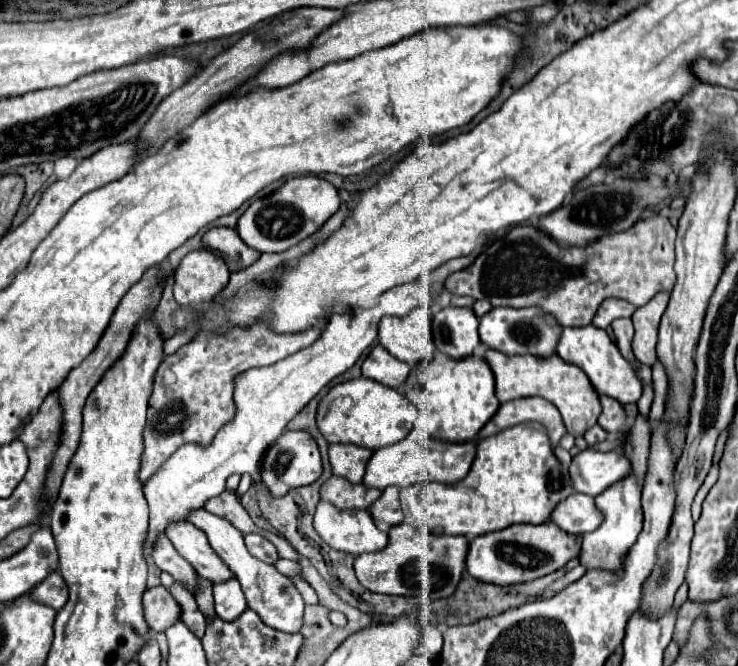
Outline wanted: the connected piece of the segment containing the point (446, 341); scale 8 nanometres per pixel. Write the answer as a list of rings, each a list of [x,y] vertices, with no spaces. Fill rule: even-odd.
[[[447,306],[433,316],[433,338],[439,352],[451,358],[471,356],[479,346],[477,316],[471,308]]]

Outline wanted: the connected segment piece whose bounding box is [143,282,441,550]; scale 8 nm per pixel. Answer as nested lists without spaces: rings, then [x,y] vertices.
[[[411,282],[411,284],[403,284],[403,286],[397,286],[397,288],[391,288],[391,290],[383,292],[383,296],[379,296],[375,306],[365,308],[355,316],[351,316],[351,314],[333,316],[331,324],[325,326],[321,336],[309,348],[303,348],[303,350],[279,360],[273,366],[251,368],[245,374],[241,374],[235,380],[235,396],[233,396],[235,398],[235,416],[223,428],[219,428],[219,432],[215,434],[211,444],[207,444],[207,446],[191,444],[191,442],[183,444],[163,464],[163,468],[159,468],[159,472],[155,472],[155,476],[151,476],[151,480],[143,482],[143,494],[145,494],[147,504],[149,504],[149,528],[147,528],[147,538],[145,538],[145,550],[155,546],[157,536],[165,534],[169,524],[187,522],[187,518],[189,518],[189,514],[193,510],[203,508],[207,500],[211,500],[211,498],[219,496],[221,492],[225,492],[225,482],[227,482],[227,478],[231,474],[249,474],[251,478],[255,478],[257,472],[259,472],[259,460],[261,460],[263,452],[283,434],[285,426],[297,416],[297,412],[301,412],[319,394],[319,390],[325,384],[329,384],[333,378],[337,378],[343,372],[347,372],[359,360],[359,356],[377,340],[377,324],[379,324],[379,320],[383,316],[405,316],[417,304],[425,304],[429,300],[427,294],[435,296],[439,292],[439,288],[441,288],[441,284],[427,286],[425,282]]]

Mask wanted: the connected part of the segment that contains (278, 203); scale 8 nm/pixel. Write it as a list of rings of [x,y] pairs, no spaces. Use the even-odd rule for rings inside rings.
[[[317,176],[289,178],[271,196],[255,200],[239,218],[237,232],[243,242],[259,252],[283,252],[315,234],[341,206],[337,188]]]

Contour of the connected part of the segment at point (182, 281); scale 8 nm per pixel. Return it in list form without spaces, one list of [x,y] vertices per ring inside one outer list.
[[[201,248],[189,252],[175,270],[173,296],[177,304],[199,308],[219,294],[229,282],[229,268],[215,252]]]

